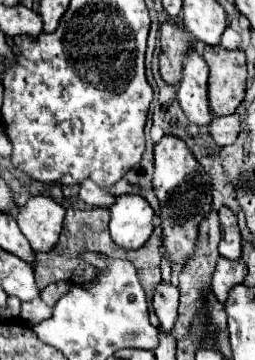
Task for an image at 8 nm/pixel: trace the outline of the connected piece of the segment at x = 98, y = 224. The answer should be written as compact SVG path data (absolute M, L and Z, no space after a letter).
M68 208L66 210L66 218L64 218L64 224L62 224L62 232L60 232L60 240L58 244L48 250L48 252L34 252L34 272L36 272L36 284L38 288L46 288L48 284L52 282L58 282L58 280L64 280L64 282L74 282L74 284L84 284L84 282L90 282L94 278L94 270L90 266L86 266L84 262L78 260L78 252L86 246L90 250L96 250L96 252L102 252L102 254L108 254L111 252L113 241L108 231L108 222L110 220L110 214L108 210L100 210L100 208L94 208L94 210L76 210L76 208Z

